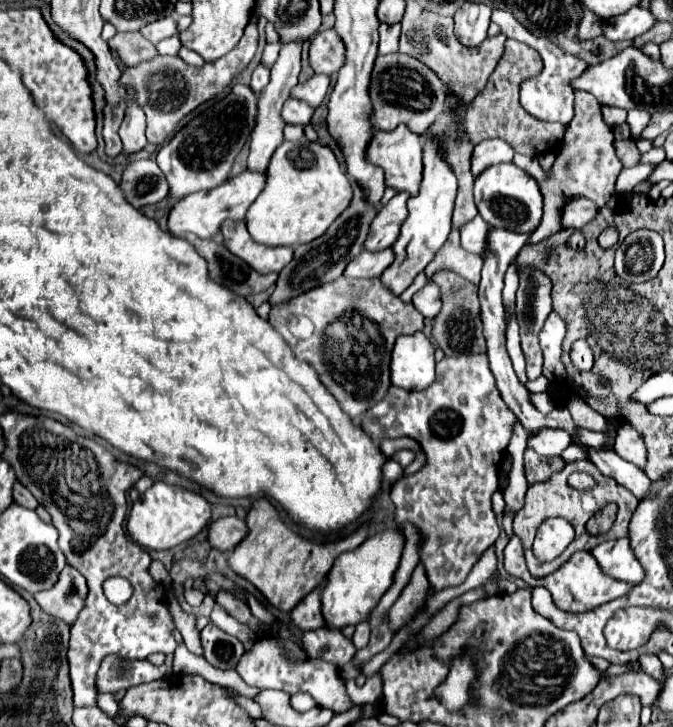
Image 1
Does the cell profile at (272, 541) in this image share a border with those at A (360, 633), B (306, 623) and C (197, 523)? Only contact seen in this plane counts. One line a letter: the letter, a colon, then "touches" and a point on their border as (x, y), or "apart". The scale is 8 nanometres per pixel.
A: apart
B: touches (302, 598)
C: apart

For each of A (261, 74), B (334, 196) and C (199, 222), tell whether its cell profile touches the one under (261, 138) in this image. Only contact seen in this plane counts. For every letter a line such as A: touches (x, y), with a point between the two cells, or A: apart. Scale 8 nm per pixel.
A: touches (268, 81)
B: touches (271, 155)
C: touches (254, 170)

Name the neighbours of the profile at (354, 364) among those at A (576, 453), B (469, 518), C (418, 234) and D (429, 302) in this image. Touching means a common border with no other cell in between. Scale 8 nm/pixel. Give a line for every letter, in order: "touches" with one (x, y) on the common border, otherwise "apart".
A: apart
B: touches (375, 403)
C: touches (388, 288)
D: touches (418, 310)

